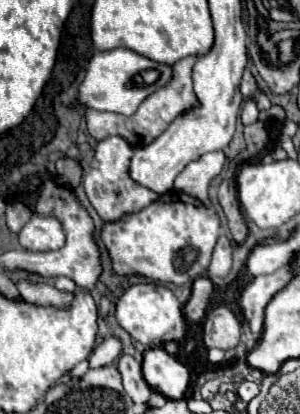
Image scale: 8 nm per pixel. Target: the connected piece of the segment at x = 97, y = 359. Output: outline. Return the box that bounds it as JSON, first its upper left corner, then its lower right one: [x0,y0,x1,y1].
[88,337,122,369]

